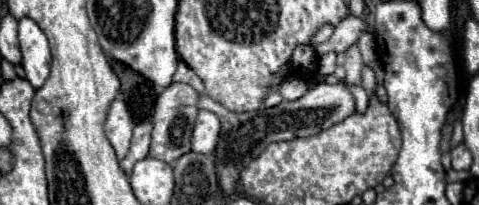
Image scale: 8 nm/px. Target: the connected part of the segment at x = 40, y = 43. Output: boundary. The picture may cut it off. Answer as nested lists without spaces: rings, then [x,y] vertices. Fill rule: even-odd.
[[[22,18],[18,22],[18,40],[22,50],[22,68],[26,70],[26,80],[40,88],[50,74],[50,46],[46,34],[32,18]]]

